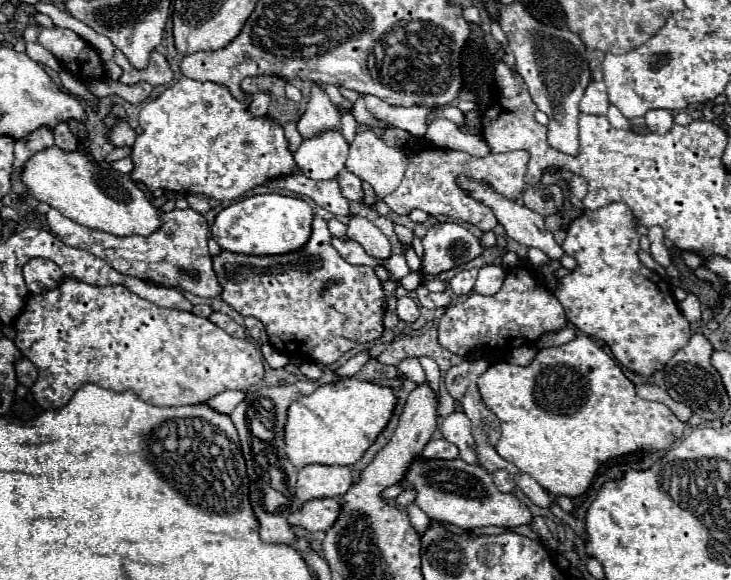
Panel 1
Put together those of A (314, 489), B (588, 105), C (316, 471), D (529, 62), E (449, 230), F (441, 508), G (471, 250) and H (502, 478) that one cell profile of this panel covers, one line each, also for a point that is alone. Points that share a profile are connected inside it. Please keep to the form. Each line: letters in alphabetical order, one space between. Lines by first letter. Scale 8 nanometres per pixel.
A C
B
D
E G
F
H

